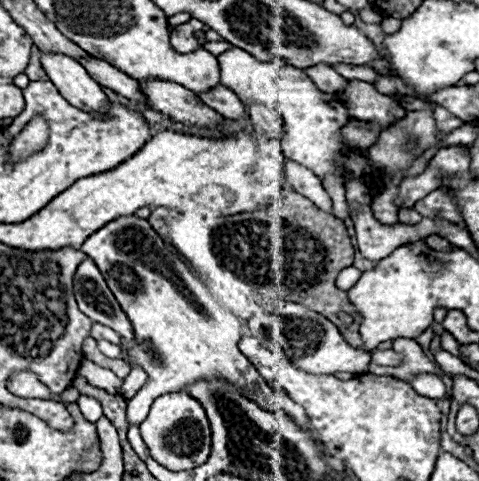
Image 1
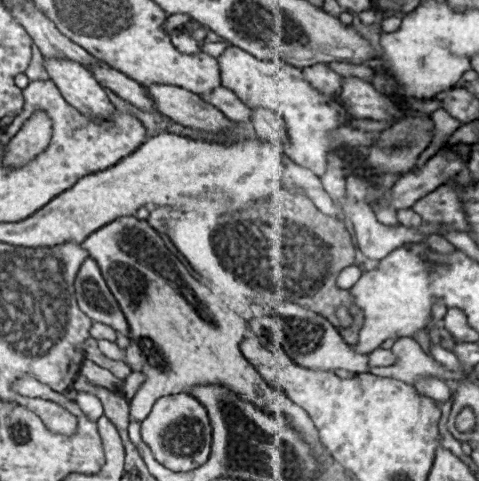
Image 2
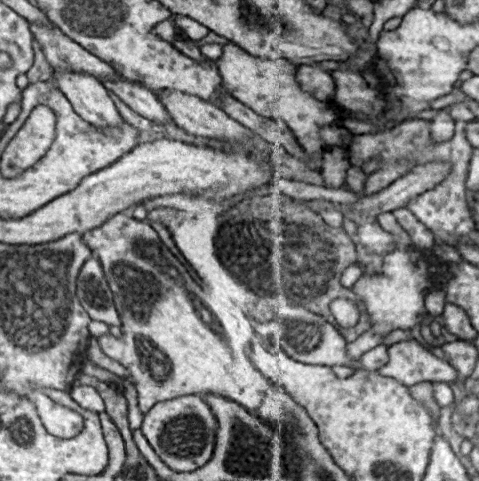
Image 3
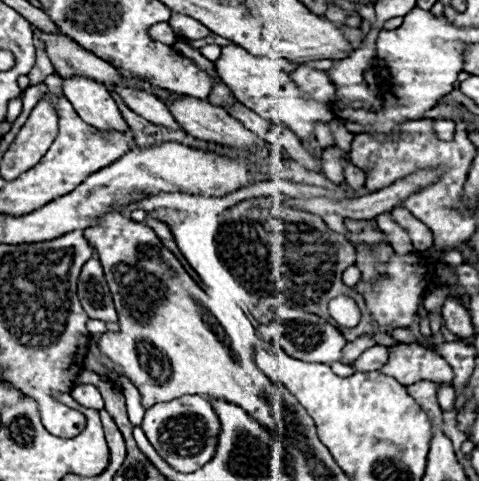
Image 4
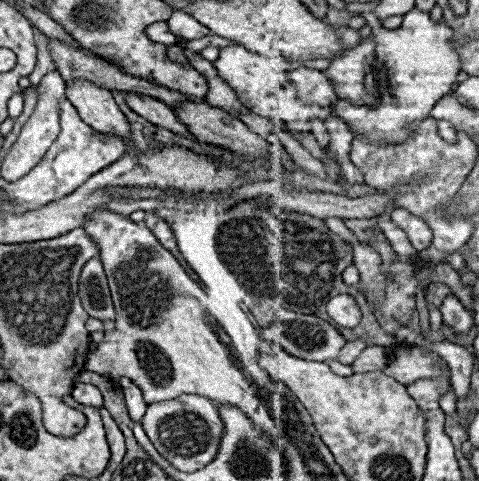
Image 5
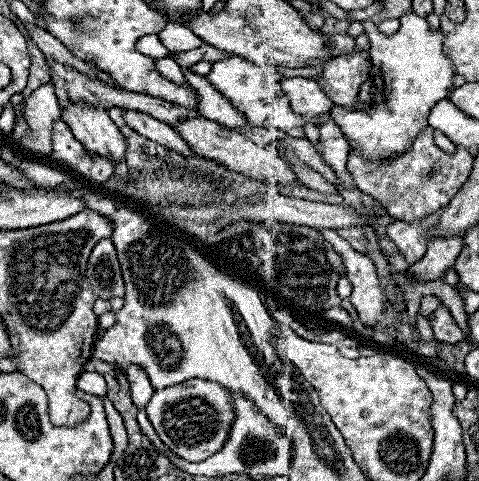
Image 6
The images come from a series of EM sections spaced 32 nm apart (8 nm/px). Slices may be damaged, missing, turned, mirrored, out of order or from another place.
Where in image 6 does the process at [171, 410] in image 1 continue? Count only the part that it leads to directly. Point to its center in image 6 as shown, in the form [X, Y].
[194, 419]

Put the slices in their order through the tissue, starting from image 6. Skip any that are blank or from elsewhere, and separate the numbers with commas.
6, 5, 4, 3, 2, 1

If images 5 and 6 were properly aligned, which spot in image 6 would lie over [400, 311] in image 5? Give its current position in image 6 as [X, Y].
[392, 328]

